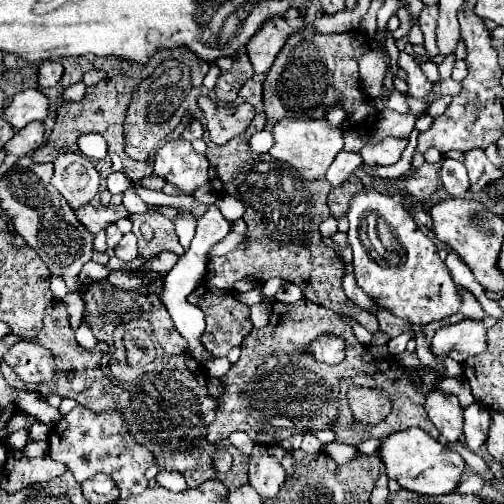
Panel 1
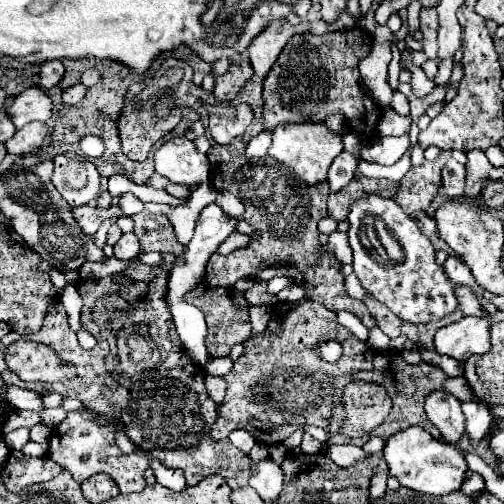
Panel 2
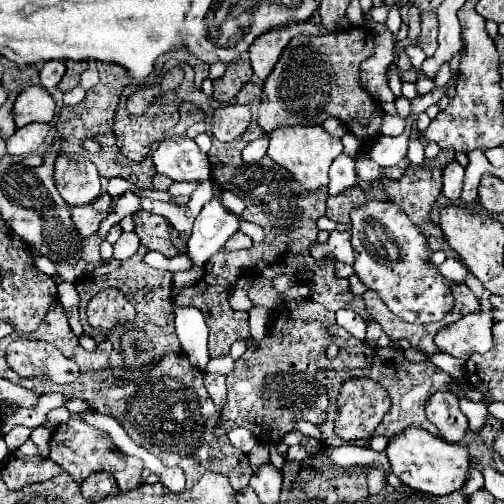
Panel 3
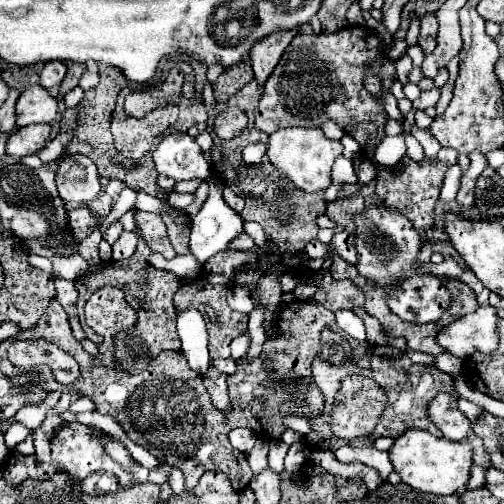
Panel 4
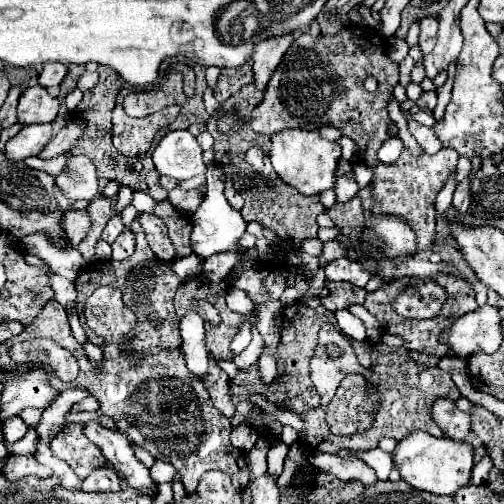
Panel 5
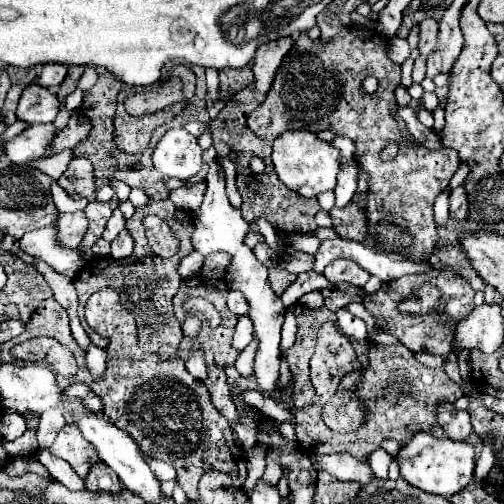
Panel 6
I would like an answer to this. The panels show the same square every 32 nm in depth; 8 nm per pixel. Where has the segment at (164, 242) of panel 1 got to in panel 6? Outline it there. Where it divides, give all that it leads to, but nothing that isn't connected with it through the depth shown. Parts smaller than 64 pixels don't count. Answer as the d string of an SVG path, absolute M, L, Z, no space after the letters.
M144 216L142 226L146 230L146 238L152 246L152 252L160 258L170 258L178 252L178 240L172 236L168 224L158 216Z

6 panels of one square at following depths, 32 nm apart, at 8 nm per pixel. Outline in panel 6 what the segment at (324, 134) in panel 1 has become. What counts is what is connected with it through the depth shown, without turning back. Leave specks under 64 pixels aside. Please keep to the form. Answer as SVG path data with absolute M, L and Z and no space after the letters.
M288 130L272 142L272 164L278 178L288 184L288 188L296 190L304 198L316 198L326 190L336 188L336 176L340 170L340 150L334 148L330 142L320 140L314 132L304 130Z

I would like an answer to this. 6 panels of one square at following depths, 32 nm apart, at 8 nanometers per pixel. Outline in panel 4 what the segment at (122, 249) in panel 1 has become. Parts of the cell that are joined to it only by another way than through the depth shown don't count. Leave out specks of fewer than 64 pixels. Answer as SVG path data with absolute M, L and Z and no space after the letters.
M122 232L120 238L112 244L114 254L112 260L126 260L136 252L138 246L138 234L136 232Z

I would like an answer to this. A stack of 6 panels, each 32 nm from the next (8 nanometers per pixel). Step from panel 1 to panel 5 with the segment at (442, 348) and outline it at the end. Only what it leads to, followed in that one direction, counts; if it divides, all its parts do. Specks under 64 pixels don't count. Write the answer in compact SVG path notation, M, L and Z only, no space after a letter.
M480 306L478 310L464 314L460 320L440 336L442 344L448 344L454 356L466 358L474 352L482 350L484 354L492 354L502 344L502 328L500 314L496 306Z

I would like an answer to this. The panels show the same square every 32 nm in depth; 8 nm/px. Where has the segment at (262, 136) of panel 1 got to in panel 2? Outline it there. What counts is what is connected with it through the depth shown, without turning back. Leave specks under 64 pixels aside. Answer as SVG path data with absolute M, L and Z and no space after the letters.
M262 130L258 136L254 136L250 142L248 142L248 148L246 148L246 158L262 158L266 156L268 148L272 144L272 136L268 130Z

